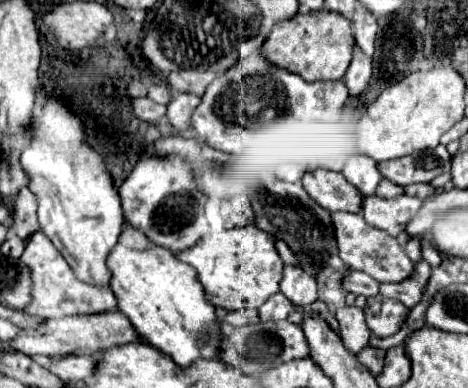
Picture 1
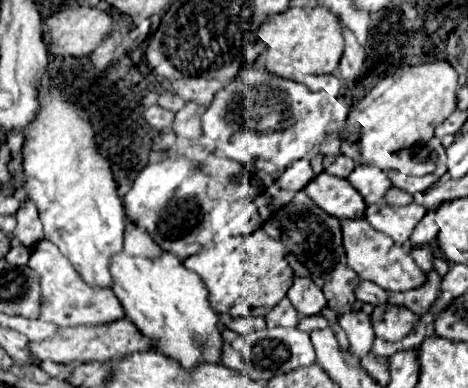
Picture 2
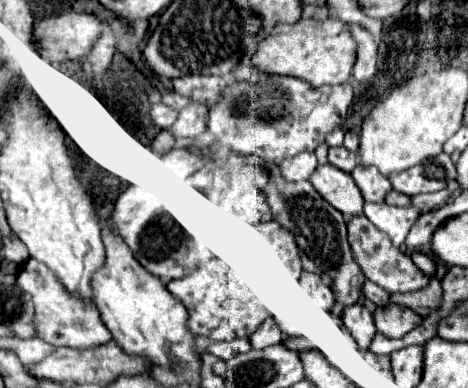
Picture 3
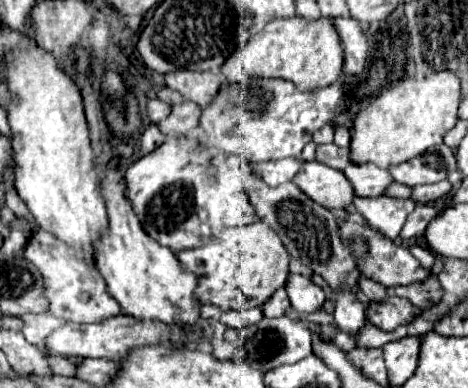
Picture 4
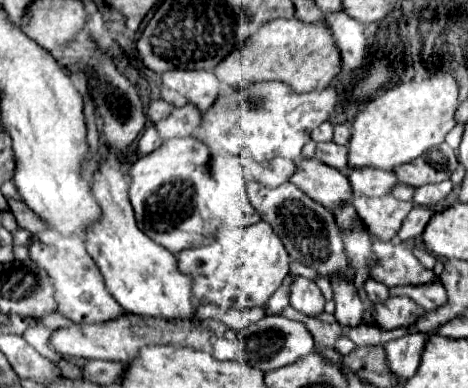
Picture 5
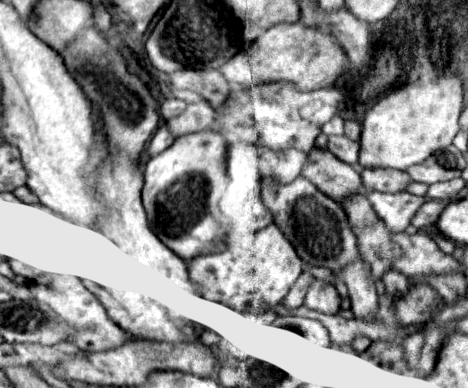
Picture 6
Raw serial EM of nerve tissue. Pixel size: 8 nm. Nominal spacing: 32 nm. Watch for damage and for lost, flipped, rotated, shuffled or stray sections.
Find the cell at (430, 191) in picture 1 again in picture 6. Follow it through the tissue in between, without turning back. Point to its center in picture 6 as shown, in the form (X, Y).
(441, 190)

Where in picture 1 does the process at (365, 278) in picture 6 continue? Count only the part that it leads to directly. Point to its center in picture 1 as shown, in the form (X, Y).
(355, 334)

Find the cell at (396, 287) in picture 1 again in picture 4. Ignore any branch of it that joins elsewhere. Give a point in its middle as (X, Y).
(422, 295)

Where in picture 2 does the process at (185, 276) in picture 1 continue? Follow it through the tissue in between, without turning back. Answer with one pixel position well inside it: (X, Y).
(169, 304)

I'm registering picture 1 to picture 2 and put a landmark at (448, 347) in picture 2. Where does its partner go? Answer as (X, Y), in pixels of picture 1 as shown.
(442, 340)

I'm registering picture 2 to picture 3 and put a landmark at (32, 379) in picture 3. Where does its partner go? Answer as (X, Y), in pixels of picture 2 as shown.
(41, 360)

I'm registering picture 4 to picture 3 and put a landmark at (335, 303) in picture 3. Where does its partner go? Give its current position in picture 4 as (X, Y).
(324, 299)

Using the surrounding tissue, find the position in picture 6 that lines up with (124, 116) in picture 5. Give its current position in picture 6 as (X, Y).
(135, 117)

